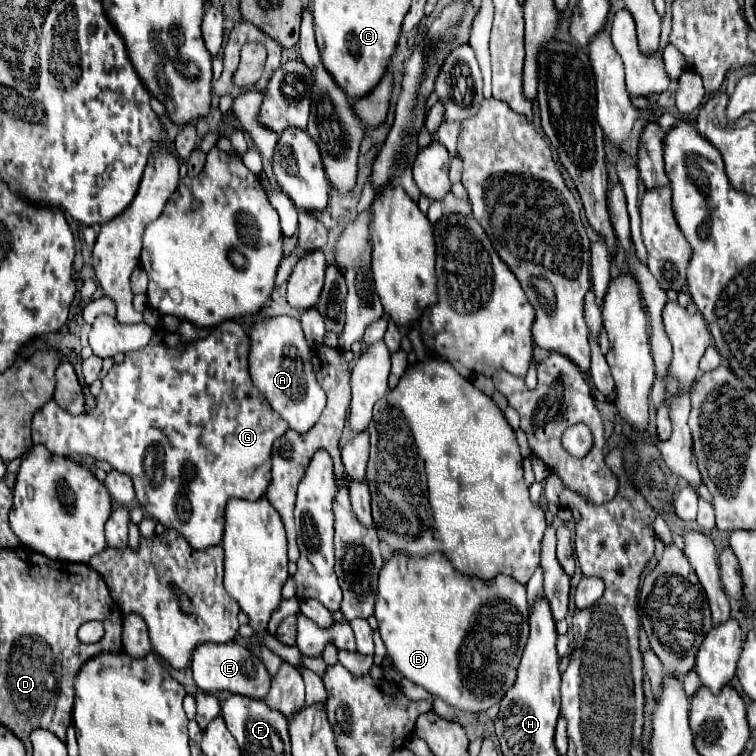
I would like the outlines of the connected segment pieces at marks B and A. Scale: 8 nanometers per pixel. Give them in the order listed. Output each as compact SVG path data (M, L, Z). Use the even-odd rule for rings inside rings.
M439 552L423 558L395 554L395 558L385 562L379 572L375 618L379 620L383 644L397 672L429 690L429 694L445 700L449 706L473 714L499 704L505 692L515 684L517 666L529 636L525 586L511 582L507 576L499 576L495 582L485 584L479 578L459 574Z
M277 316L261 320L251 328L249 366L253 384L269 400L271 408L287 420L289 428L299 434L307 432L319 420L325 408L325 392L315 378L311 350L313 348L305 340L301 322L297 318Z

